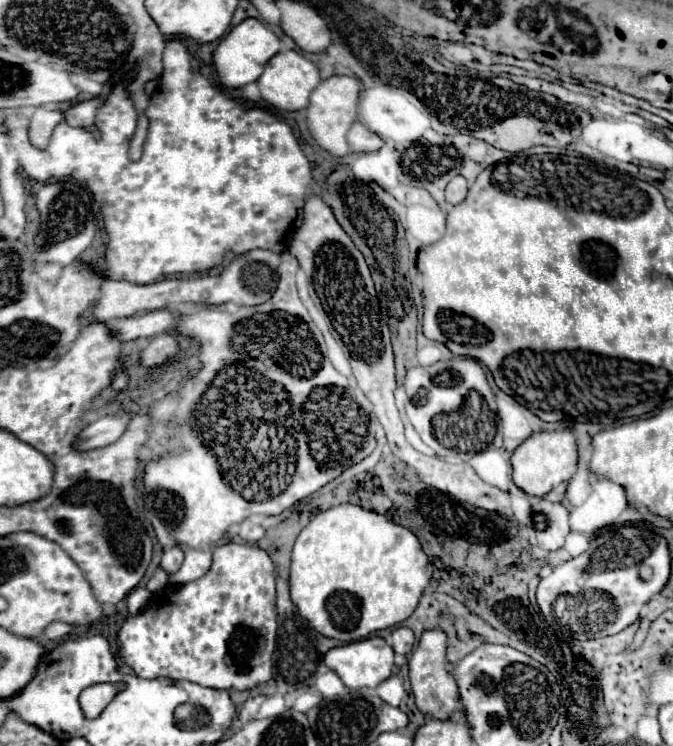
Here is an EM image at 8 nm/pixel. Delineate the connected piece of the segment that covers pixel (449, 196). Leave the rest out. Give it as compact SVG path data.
M456 175L456 177L448 183L448 187L446 187L446 201L448 201L450 205L458 205L458 203L462 203L462 201L466 199L466 191L468 191L466 179L464 179L462 175Z

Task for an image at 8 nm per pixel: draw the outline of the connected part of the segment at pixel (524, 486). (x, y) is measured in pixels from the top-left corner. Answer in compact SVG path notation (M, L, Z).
M542 431L528 437L522 445L512 451L514 485L532 497L542 497L564 481L570 481L576 473L578 453L576 441L570 431Z

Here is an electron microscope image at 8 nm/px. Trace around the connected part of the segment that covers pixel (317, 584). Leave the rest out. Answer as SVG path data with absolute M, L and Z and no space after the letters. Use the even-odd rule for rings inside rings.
M342 503L318 513L298 535L292 551L290 565L290 595L300 615L316 627L322 635L340 639L344 643L370 637L370 633L394 627L408 619L422 591L428 587L434 573L434 565L424 553L420 539L408 529L382 513L364 509L360 505Z

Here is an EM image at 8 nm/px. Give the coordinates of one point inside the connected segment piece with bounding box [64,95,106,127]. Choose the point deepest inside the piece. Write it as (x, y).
(81, 114)

